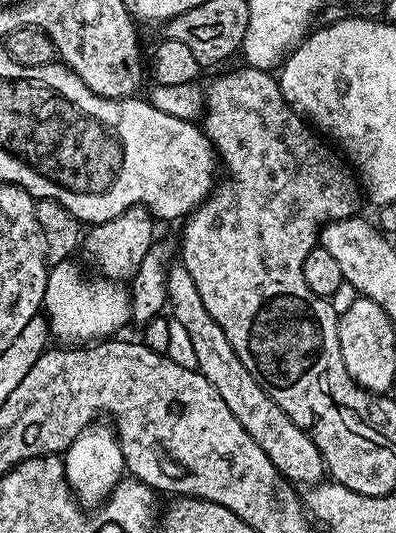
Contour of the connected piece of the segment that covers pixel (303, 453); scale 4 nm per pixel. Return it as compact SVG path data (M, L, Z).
M181 263L171 264L167 268L166 304L172 320L181 323L184 331L188 331L188 339L196 350L198 372L204 375L204 379L208 379L208 383L212 383L212 387L216 387L216 395L220 395L228 411L232 411L232 415L240 419L240 427L244 427L244 431L248 431L248 435L252 435L252 439L260 443L260 451L264 451L264 455L272 459L283 477L295 486L309 487L319 484L324 477L320 451L309 435L300 427L296 427L296 423L292 423L292 419L288 419L288 415L284 415L284 411L276 407L276 403L272 403L260 383L252 379L248 367L240 363L236 351L232 351L232 343L228 343L228 335L224 335L216 319L208 315L208 307L204 307L204 302L200 300L200 291L196 291L192 275L188 275Z

